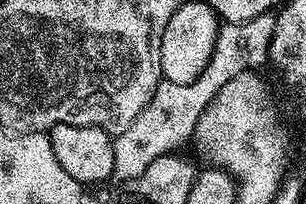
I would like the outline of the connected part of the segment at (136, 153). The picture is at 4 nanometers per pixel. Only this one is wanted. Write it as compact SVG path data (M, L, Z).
M255 17L254 20L239 25L224 24L217 35L213 55L196 81L189 85L174 85L160 80L159 86L153 91L153 99L149 99L141 115L137 115L137 119L126 131L114 138L114 180L134 183L151 163L182 150L179 148L194 138L201 115L221 89L233 79L268 62L268 45L273 29L274 24L265 17Z

